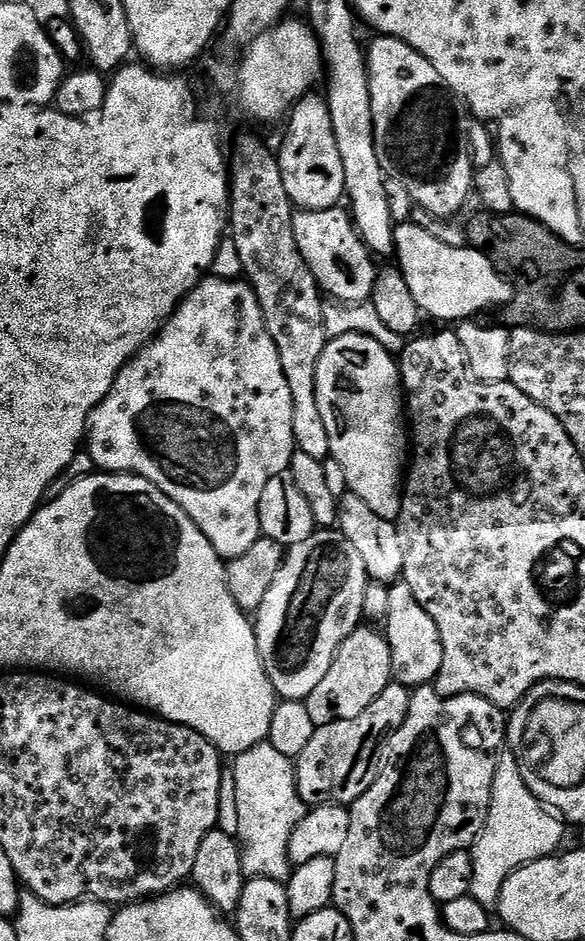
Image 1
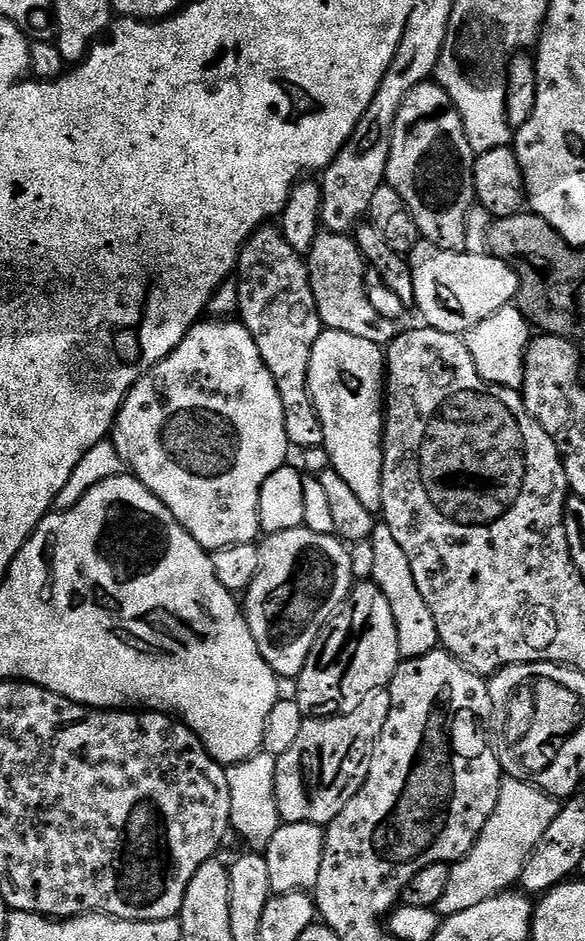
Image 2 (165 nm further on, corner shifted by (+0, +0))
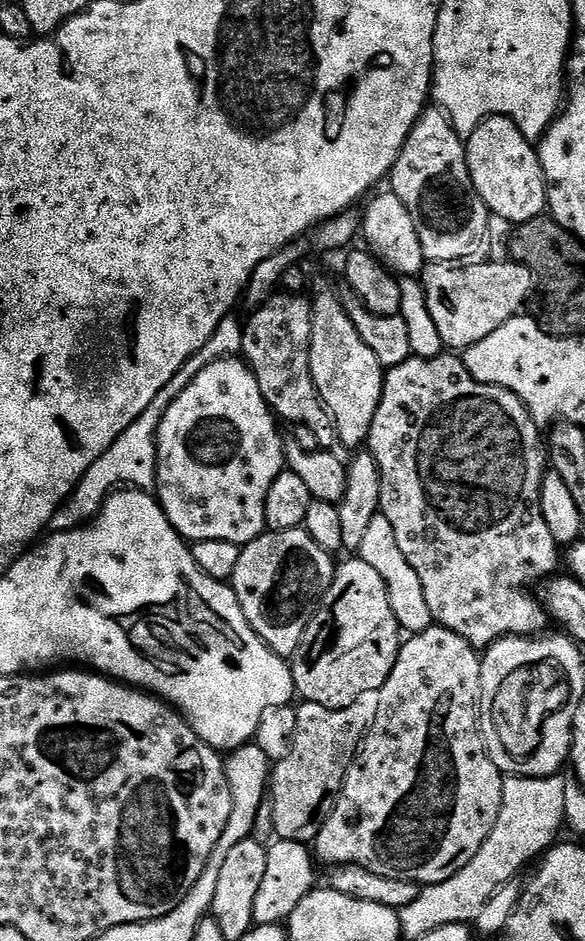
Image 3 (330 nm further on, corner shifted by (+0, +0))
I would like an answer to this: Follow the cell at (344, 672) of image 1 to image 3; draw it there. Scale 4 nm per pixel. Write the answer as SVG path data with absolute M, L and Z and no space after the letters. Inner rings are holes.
M353 558L335 569L332 584L308 624L290 667L301 701L343 710L367 692L379 693L400 653L402 629L390 610L382 574L365 560Z

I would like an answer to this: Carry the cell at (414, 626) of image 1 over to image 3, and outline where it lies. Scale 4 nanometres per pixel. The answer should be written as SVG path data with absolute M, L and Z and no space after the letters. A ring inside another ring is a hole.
M376 515L370 518L370 526L362 537L362 546L358 550L359 559L365 560L378 574L382 574L382 582L386 582L386 590L390 594L390 610L394 610L394 618L400 623L405 633L415 634L433 627L430 606L426 606L426 594L422 594L422 582L418 582L418 573L414 566L406 562L398 542L394 538L394 529L385 516Z

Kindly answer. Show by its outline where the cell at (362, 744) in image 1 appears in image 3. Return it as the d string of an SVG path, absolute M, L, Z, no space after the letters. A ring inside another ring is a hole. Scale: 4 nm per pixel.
M307 702L296 708L296 733L288 757L275 761L270 772L270 808L272 828L279 839L294 844L311 845L324 819L332 810L334 798L344 785L344 776L352 765L360 741L374 715L364 702L343 710Z

